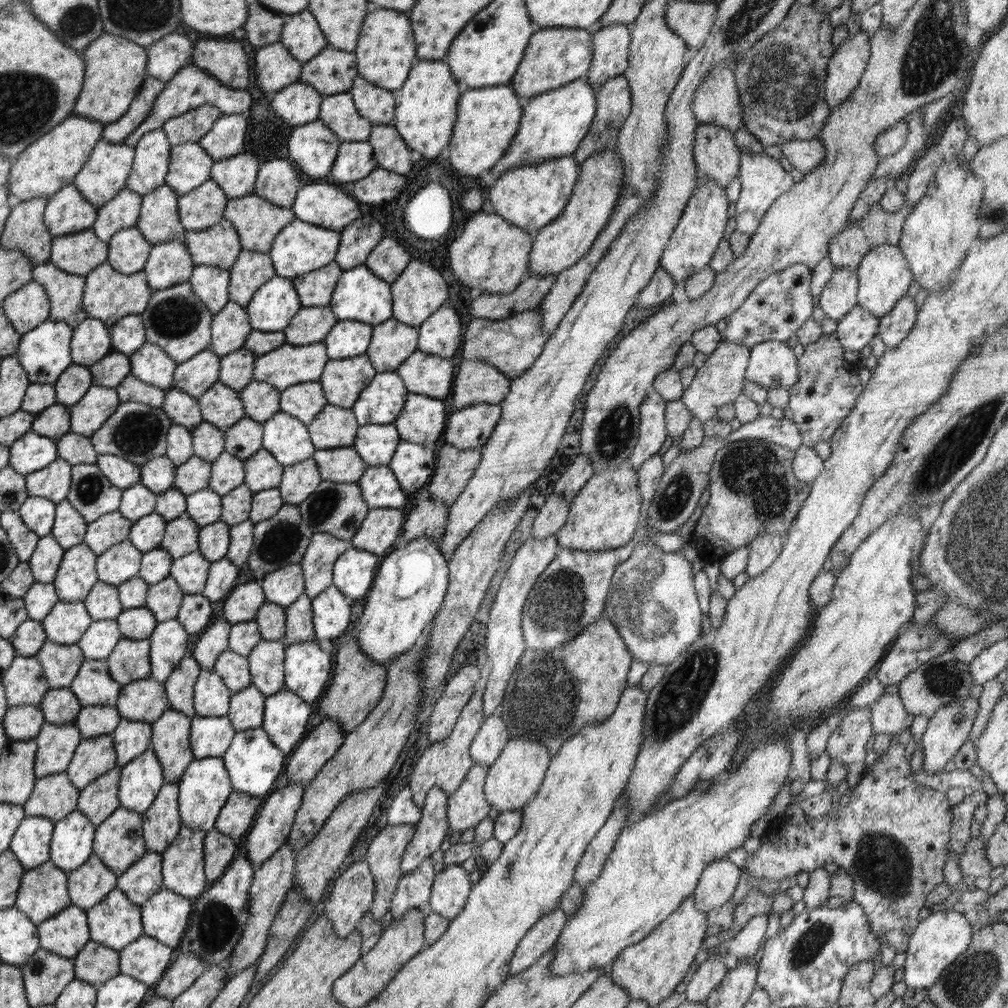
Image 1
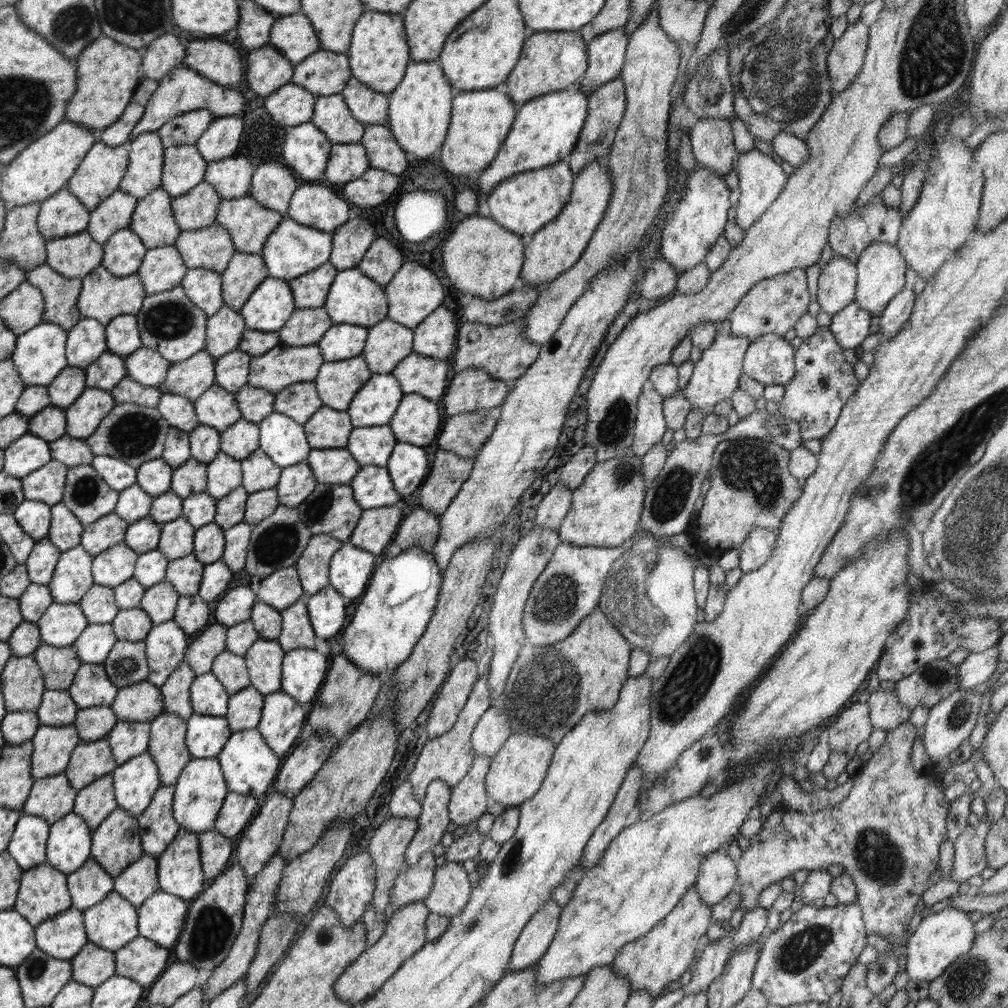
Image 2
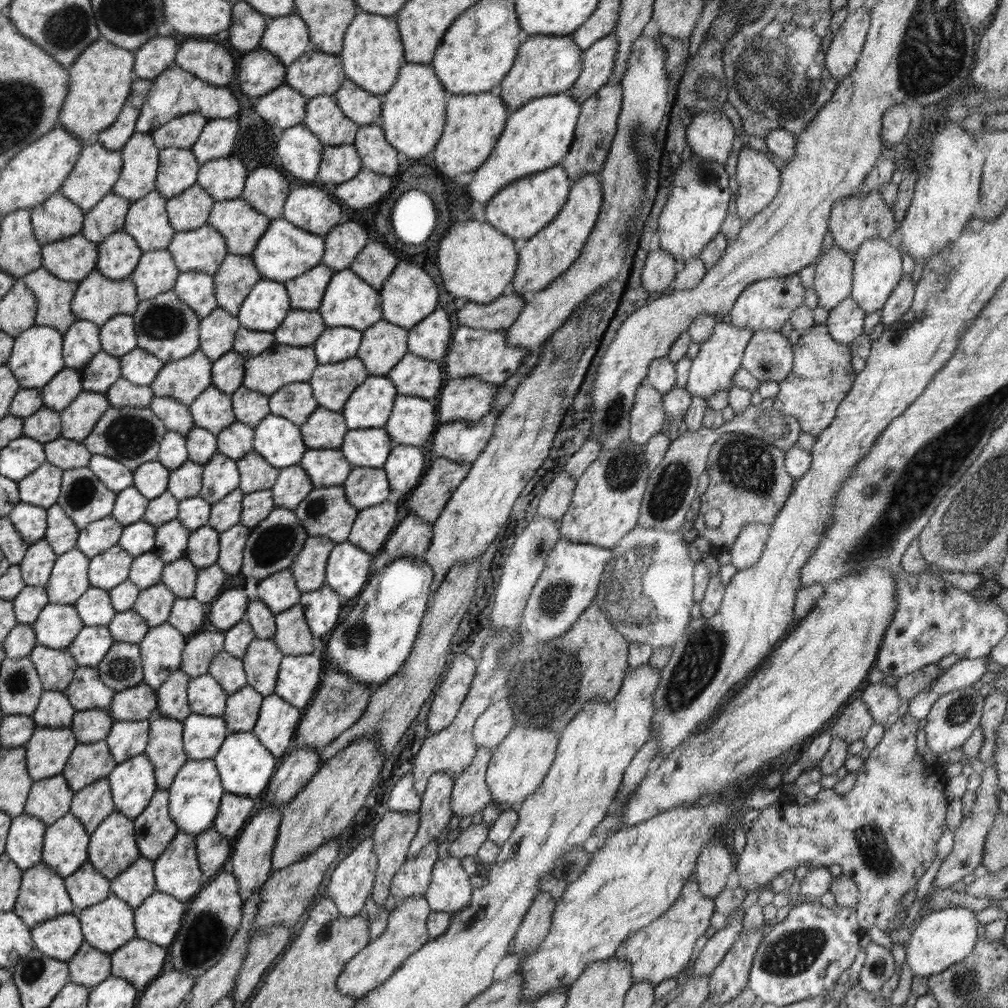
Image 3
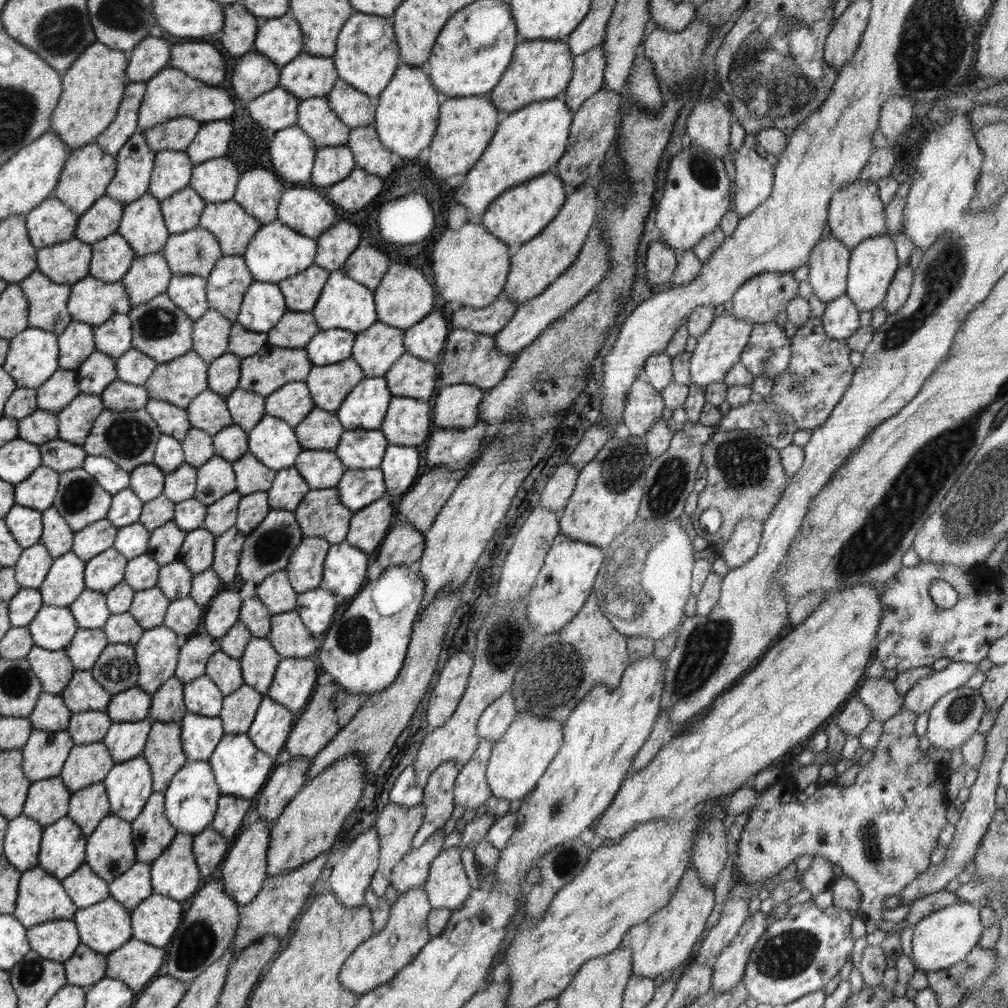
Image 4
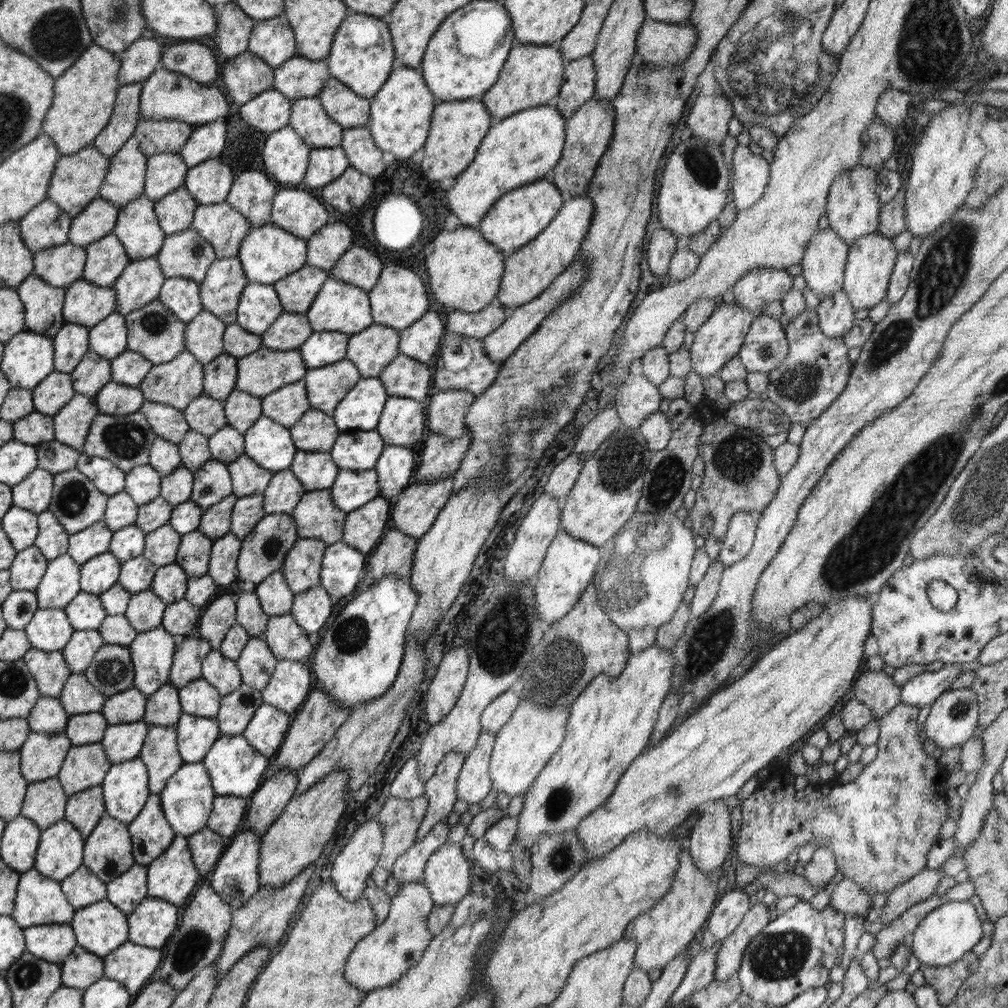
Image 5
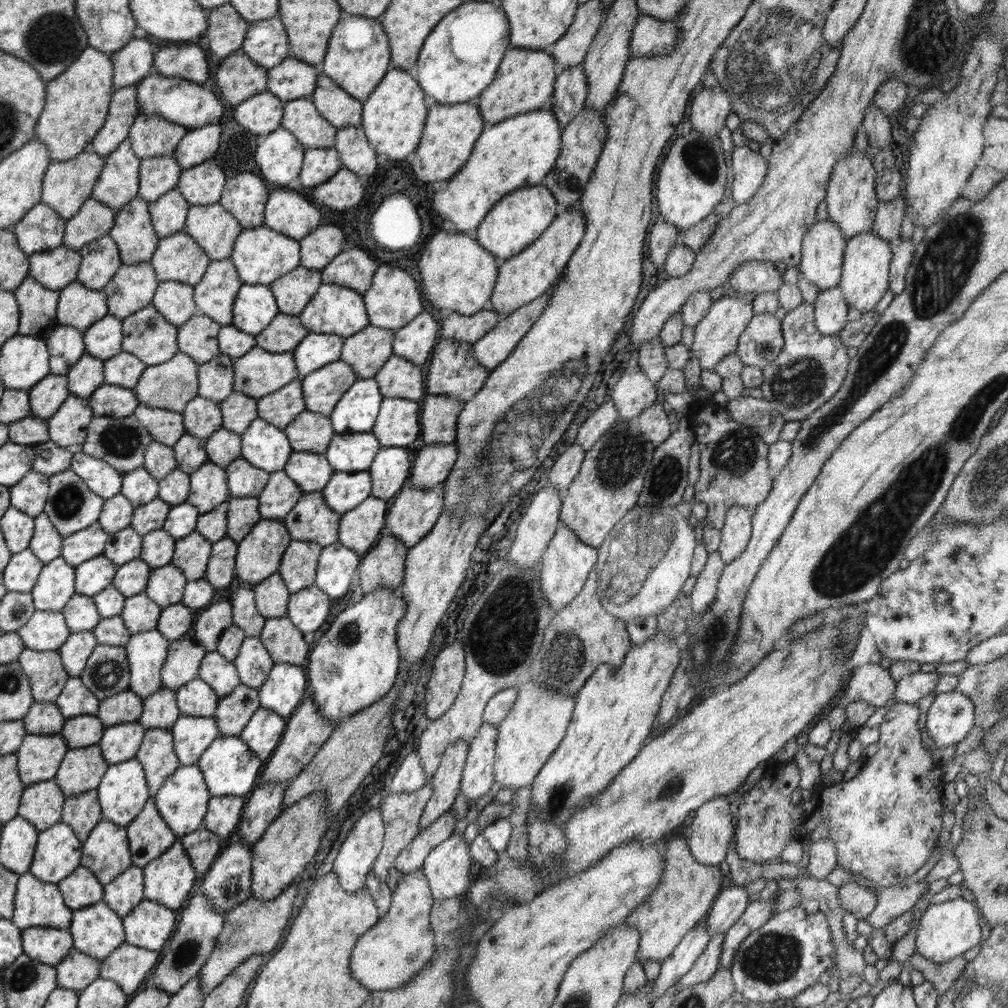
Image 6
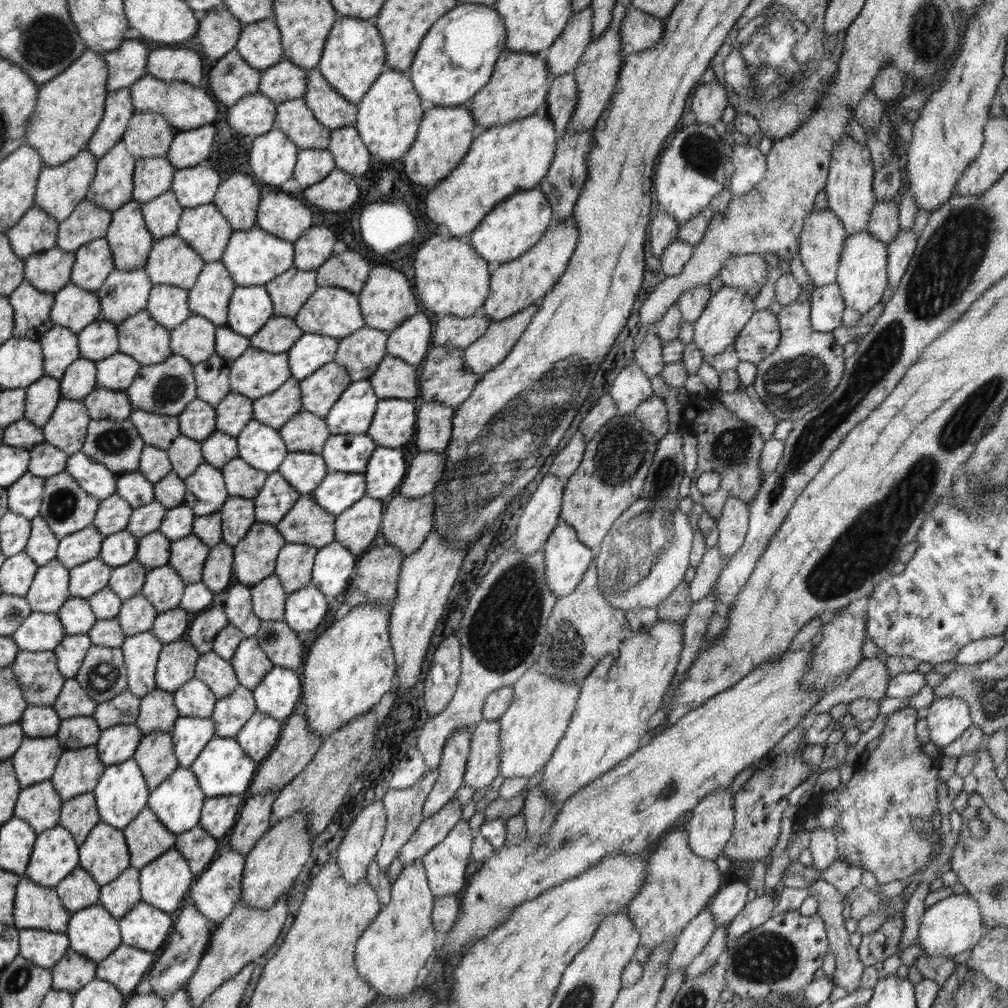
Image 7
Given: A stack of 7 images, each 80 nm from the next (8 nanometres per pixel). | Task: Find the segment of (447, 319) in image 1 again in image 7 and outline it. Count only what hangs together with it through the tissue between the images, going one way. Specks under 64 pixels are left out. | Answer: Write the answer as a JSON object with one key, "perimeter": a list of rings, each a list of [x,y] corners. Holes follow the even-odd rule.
{"perimeter":[[[413,314],[393,331],[389,331],[386,355],[400,358],[417,367],[432,347],[432,322],[424,314]]]}

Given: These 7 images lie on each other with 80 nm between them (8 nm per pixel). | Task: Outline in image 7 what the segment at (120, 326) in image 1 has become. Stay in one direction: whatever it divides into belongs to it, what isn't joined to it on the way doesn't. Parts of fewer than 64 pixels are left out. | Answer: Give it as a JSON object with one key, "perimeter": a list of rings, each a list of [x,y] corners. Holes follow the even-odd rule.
{"perimeter":[[[96,320],[78,334],[79,353],[82,358],[99,361],[118,352],[117,325],[109,320]]]}

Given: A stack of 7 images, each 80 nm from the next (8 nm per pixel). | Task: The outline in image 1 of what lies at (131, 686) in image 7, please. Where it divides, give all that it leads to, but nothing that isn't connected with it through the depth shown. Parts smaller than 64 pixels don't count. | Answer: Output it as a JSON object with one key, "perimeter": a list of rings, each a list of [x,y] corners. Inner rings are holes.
{"perimeter":[[[176,619],[159,622],[150,635],[151,678],[164,684],[185,658],[188,633]]]}

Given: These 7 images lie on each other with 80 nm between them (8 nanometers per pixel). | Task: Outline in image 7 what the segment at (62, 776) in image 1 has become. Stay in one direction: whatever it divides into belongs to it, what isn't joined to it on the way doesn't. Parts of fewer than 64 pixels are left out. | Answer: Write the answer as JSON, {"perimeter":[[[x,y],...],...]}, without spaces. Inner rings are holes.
{"perimeter":[[[49,780],[20,789],[13,811],[39,835],[59,824],[62,805],[63,800]]]}

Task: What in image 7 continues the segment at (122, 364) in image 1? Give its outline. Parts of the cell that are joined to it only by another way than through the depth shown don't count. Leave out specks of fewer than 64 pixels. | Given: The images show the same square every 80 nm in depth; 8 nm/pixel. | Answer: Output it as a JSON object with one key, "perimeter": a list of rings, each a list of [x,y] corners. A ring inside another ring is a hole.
{"perimeter":[[[80,357],[68,366],[60,381],[60,396],[68,400],[82,400],[97,388],[97,368],[94,360]]]}

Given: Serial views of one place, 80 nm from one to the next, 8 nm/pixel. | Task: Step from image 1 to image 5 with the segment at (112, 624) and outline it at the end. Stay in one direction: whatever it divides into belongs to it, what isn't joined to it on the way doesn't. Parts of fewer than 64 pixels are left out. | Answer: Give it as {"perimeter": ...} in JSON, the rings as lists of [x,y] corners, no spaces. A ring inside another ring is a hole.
{"perimeter":[[[78,630],[72,634],[70,641],[61,651],[66,665],[73,674],[84,673],[96,652],[104,646],[104,639],[96,630]]]}

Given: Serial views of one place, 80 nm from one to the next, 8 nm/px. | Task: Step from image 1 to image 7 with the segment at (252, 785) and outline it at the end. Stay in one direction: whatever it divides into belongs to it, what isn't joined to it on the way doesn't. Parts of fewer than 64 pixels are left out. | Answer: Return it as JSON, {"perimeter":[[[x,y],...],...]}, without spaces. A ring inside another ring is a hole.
{"perimeter":[[[212,737],[196,757],[191,766],[196,775],[200,788],[206,797],[220,797],[224,795],[244,795],[248,790],[252,778],[258,770],[259,764],[254,762],[234,738]]]}

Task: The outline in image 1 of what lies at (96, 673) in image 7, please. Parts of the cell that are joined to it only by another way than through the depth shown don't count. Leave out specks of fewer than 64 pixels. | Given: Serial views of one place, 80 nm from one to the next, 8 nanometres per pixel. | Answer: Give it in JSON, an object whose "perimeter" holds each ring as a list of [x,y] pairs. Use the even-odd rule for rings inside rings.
{"perimeter":[[[122,638],[107,662],[110,677],[122,686],[151,677],[150,640]]]}

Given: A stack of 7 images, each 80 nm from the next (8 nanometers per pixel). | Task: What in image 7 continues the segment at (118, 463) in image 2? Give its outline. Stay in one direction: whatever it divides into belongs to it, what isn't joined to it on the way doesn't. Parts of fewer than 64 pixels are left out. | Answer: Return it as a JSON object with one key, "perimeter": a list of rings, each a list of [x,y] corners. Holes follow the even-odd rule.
{"perimeter":[[[81,450],[68,457],[65,471],[90,496],[102,499],[112,496],[116,492],[116,483],[119,476],[106,466],[92,460]]]}

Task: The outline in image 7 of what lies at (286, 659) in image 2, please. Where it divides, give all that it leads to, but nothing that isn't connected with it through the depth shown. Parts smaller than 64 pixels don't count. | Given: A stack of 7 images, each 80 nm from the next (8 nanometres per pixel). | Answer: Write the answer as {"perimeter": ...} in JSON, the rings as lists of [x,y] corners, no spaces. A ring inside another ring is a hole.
{"perimeter":[[[273,667],[260,684],[252,689],[256,709],[284,722],[299,707],[302,681],[297,670]]]}

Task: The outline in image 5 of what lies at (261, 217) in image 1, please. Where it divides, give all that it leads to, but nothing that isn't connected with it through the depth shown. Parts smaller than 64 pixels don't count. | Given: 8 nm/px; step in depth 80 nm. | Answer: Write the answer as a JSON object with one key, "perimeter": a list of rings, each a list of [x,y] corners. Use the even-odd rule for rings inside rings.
{"perimeter":[[[226,202],[198,203],[191,228],[212,245],[217,258],[236,257],[240,243],[253,229],[248,220]]]}

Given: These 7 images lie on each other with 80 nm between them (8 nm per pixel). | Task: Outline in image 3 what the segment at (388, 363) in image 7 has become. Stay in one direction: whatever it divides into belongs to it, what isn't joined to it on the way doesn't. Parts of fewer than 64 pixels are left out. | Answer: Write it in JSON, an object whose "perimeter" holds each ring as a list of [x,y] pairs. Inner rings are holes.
{"perimeter":[[[406,353],[400,362],[397,362],[392,370],[386,375],[396,387],[397,394],[406,396],[416,396],[435,401],[441,391],[442,385],[442,370],[436,361],[420,358],[416,354]]]}

